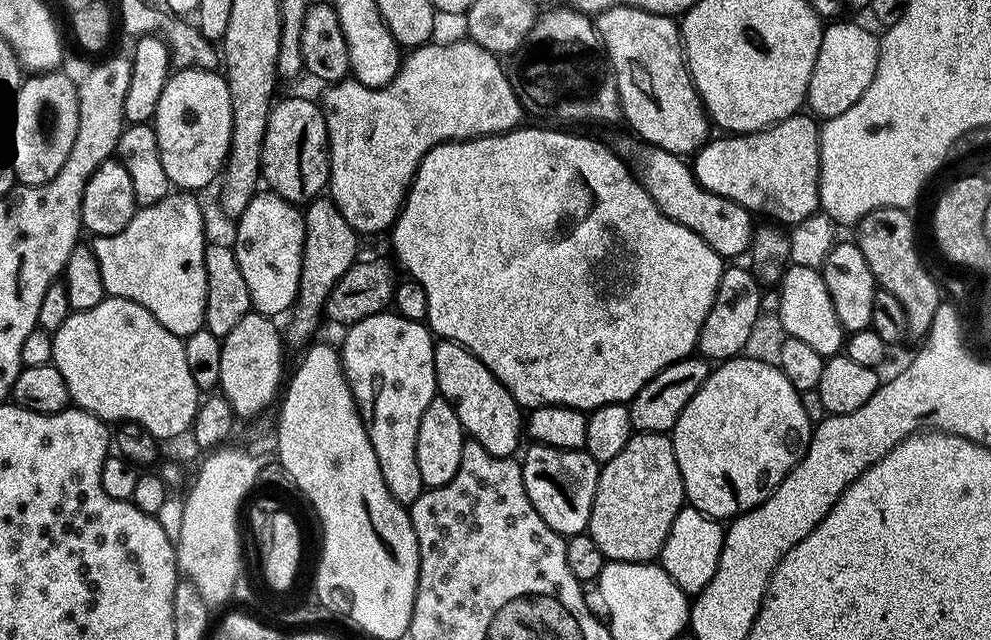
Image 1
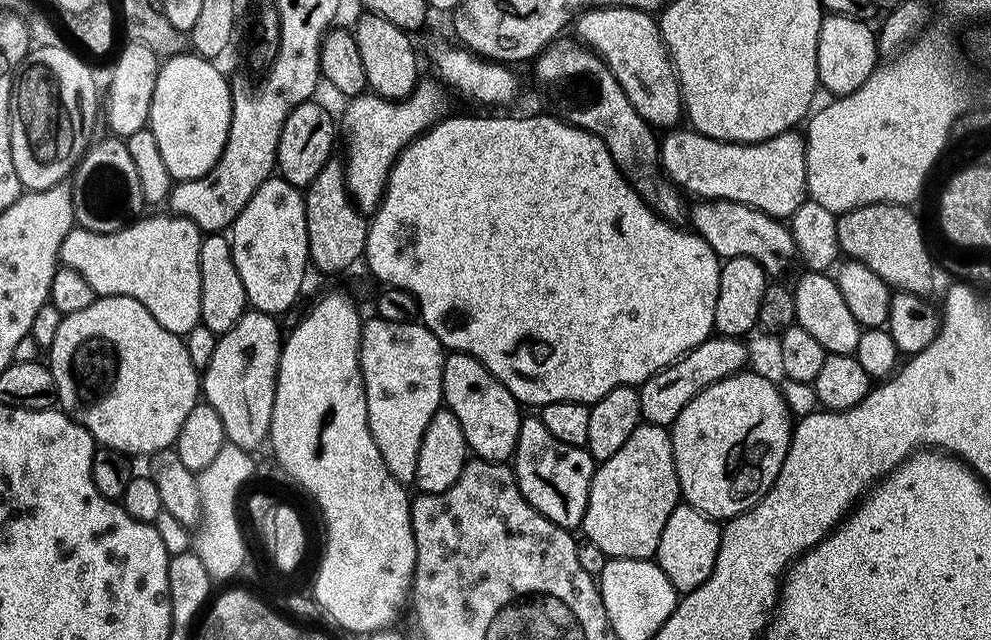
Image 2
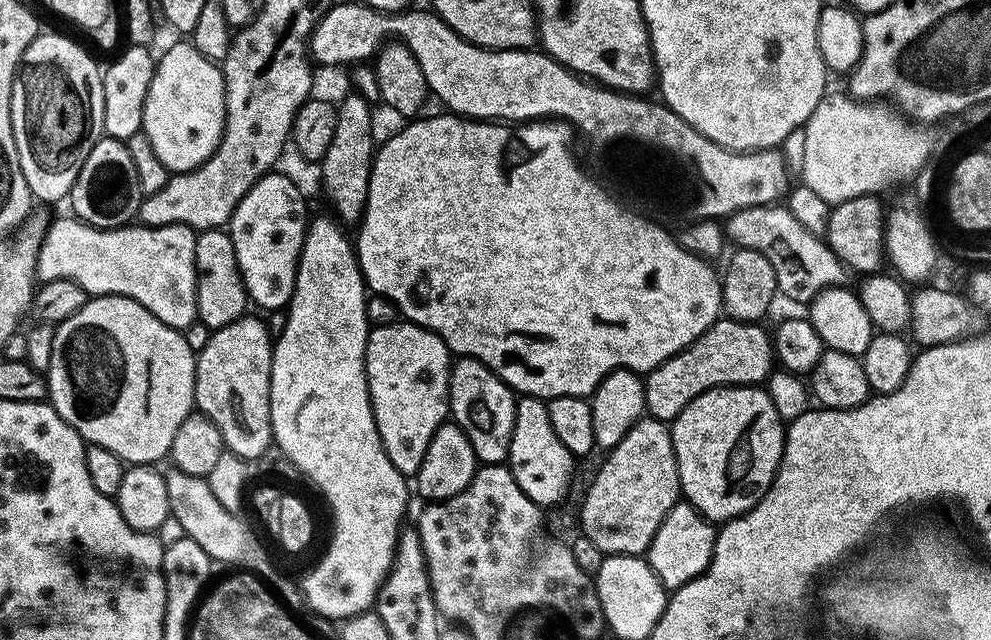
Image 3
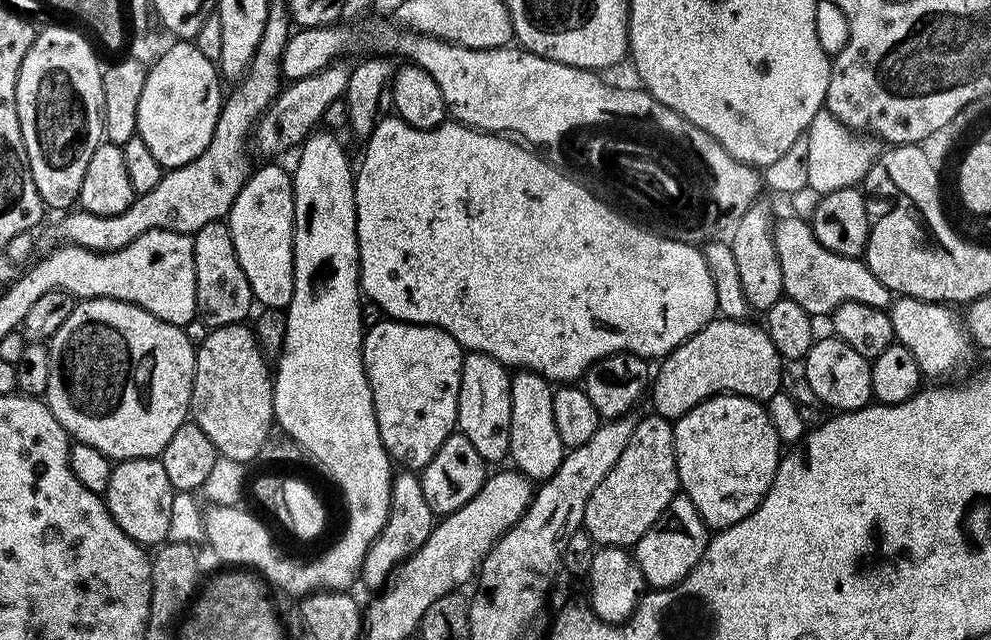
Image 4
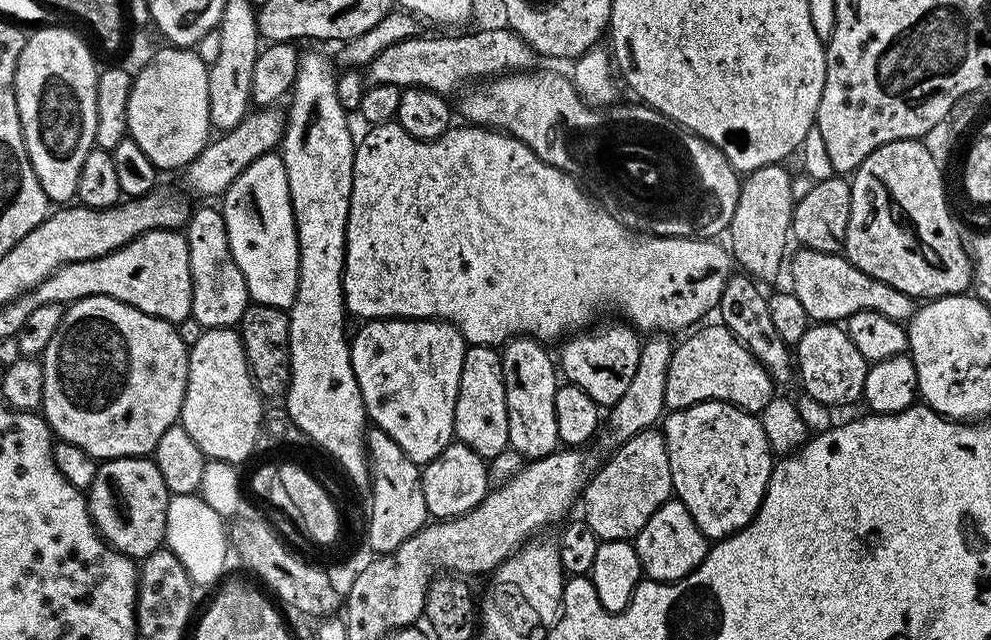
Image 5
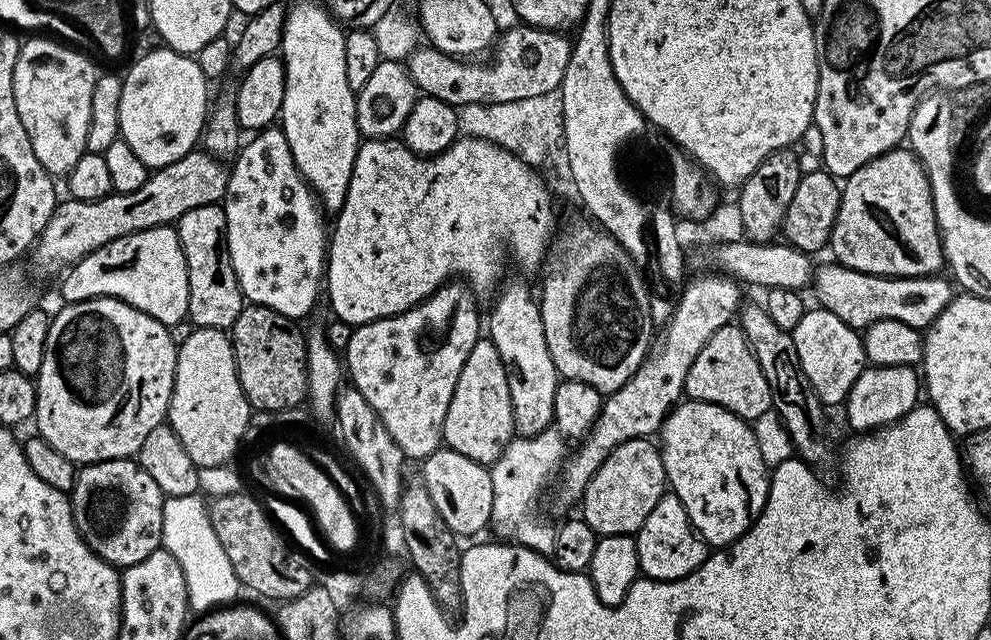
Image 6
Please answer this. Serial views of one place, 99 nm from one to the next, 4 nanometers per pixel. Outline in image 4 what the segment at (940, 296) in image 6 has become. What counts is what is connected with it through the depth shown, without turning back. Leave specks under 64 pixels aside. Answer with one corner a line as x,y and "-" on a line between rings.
788,214
785,220
775,221
770,235
778,262
782,266
784,279
784,296
798,302
802,310
809,312
813,318
827,317
835,312
836,307
847,300
862,302
866,306
887,309
890,304
890,293
878,278
874,278
863,259
855,256
839,256
818,242
812,233
812,225
807,219

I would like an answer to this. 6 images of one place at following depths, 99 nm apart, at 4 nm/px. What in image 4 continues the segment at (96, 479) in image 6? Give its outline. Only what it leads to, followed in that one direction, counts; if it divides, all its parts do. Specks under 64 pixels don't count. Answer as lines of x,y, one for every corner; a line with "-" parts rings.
134,458
121,460
110,474
108,488
102,493
112,521
122,529
131,540
141,546
160,546
169,539
170,510
174,490
170,478
166,478
166,466
158,458

